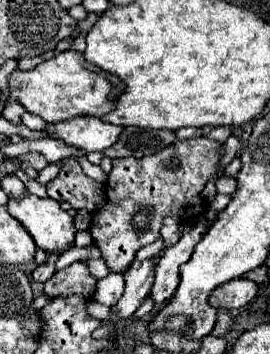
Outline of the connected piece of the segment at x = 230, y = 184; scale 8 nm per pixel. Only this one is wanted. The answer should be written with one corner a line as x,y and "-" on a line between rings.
220,176
220,178
216,180
216,190
218,190
220,194
232,196
234,190
236,190
236,180
234,180
234,178
226,178
226,176

